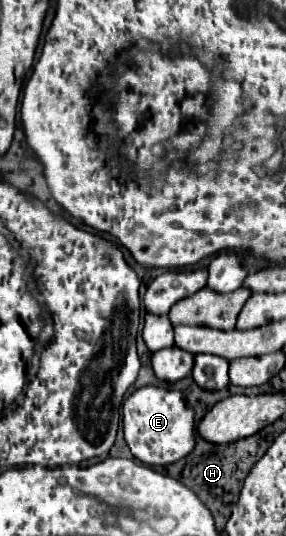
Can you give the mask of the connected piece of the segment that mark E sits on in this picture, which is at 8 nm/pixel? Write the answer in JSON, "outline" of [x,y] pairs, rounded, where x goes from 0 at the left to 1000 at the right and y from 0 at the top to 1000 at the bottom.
{"outline":[[[503,720],[448,739],[427,757],[434,821],[490,862],[517,869],[573,869],[657,851],[678,836],[678,769],[650,757],[636,731]]]}

